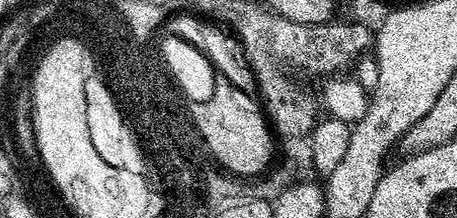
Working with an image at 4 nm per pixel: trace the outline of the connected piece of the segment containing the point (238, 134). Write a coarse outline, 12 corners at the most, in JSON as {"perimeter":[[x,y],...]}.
{"perimeter":[[217,75],[195,108],[233,177],[273,163],[265,109]]}

